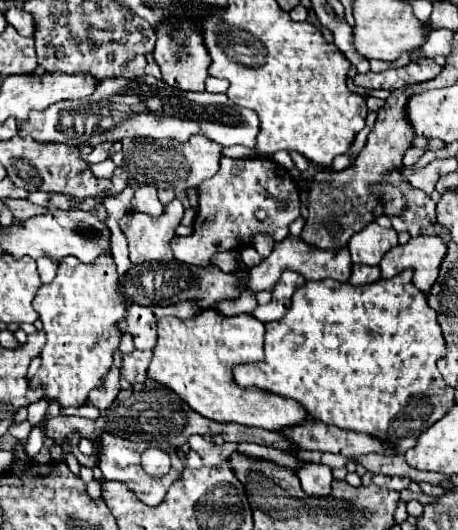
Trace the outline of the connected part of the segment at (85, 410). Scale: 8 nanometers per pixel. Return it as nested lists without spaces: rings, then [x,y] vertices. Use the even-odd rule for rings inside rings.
[[[84,404],[80,407],[68,407],[61,409],[61,415],[65,416],[79,416],[90,419],[97,419],[100,416],[100,411],[91,404]]]

